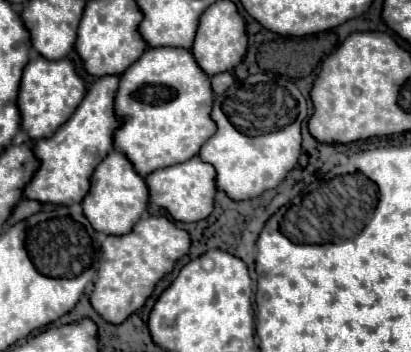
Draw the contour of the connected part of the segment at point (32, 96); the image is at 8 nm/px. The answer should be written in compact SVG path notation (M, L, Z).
M43 57L31 59L21 77L17 107L21 113L21 127L31 139L49 139L77 109L85 95L83 79L75 73L75 65L69 59L47 61Z

